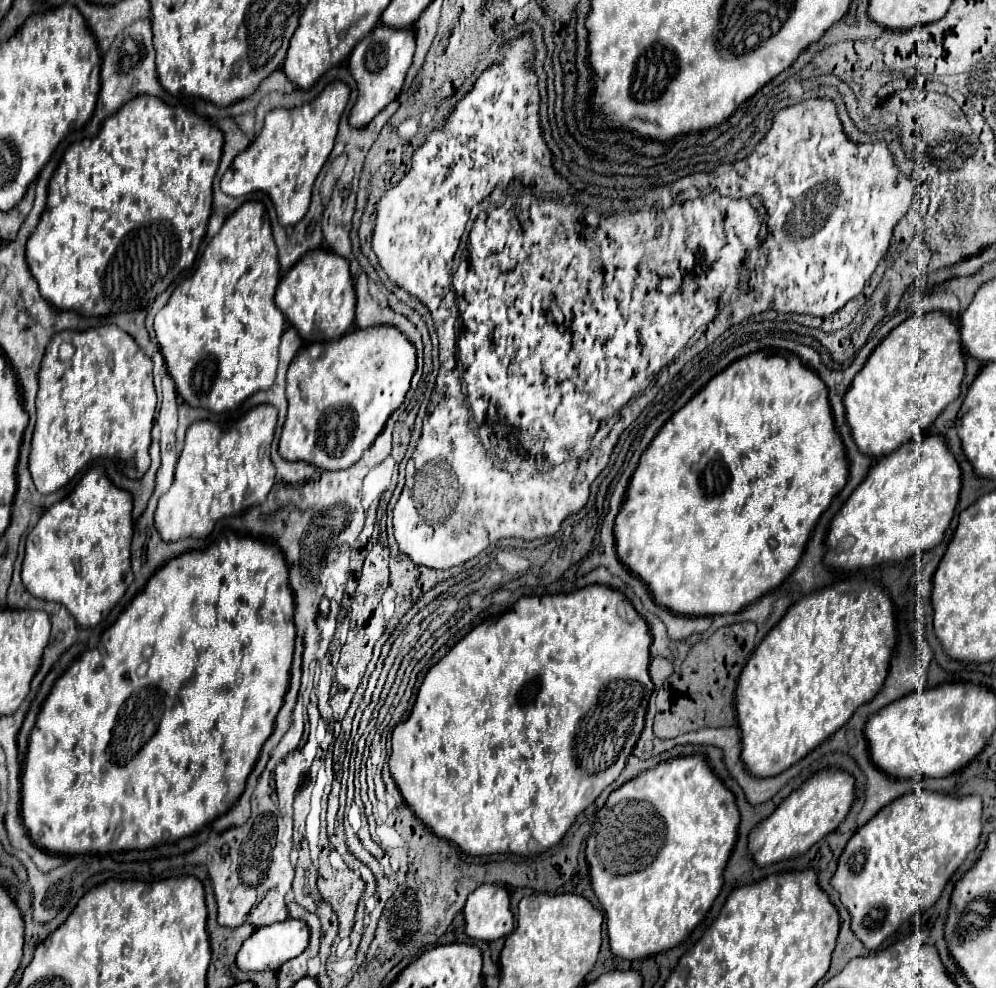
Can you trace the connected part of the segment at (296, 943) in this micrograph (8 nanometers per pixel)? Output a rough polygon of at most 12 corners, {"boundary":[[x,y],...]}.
{"boundary":[[287,919],[259,927],[237,953],[241,971],[277,971],[309,945]]}

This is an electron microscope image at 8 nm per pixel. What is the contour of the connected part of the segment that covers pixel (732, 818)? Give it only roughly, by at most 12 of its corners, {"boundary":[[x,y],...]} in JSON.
{"boundary":[[701,755],[587,839],[613,955],[681,945],[723,887],[735,795]]}

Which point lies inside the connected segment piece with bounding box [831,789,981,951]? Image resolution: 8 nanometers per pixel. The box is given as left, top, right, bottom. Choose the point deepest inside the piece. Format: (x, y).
(895, 866)

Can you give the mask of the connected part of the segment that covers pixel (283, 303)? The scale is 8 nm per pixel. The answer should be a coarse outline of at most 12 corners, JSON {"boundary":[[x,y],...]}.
{"boundary":[[305,253],[275,305],[303,339],[339,339],[357,307],[349,263]]}

